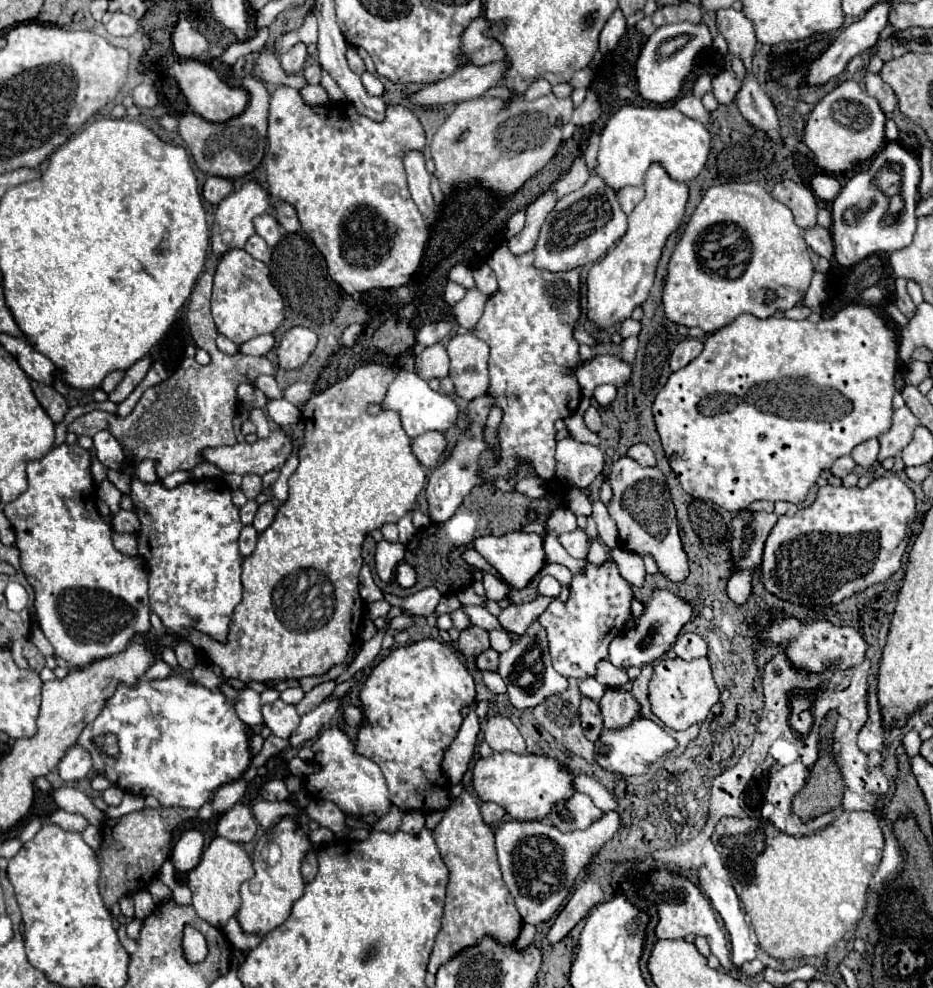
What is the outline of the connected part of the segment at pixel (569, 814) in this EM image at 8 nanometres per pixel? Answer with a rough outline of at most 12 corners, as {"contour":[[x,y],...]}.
{"contour":[[584,793],[554,803],[560,831],[586,829],[602,811]]}

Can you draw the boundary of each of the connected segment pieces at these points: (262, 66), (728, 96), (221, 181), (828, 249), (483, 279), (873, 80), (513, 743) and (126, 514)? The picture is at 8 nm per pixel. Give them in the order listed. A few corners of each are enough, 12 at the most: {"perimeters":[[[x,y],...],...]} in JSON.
{"perimeters":[[[258,55],[254,73],[264,83],[302,89],[304,77],[288,77],[278,57]],[[730,71],[712,79],[712,93],[722,105],[732,103],[740,81]],[[206,177],[204,199],[218,205],[234,189],[226,177]],[[816,225],[804,239],[820,257],[834,257],[830,231]],[[488,265],[474,269],[476,289],[488,297],[498,289]],[[866,75],[866,91],[886,115],[898,107],[896,95],[880,75]],[[502,715],[484,725],[494,751],[524,753],[518,727]],[[118,511],[110,525],[116,533],[138,533],[134,511]]]}

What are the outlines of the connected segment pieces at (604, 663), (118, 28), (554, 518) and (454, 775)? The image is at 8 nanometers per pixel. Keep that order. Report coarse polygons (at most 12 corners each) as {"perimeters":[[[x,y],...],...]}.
{"perimeters":[[[608,659],[596,665],[594,675],[602,685],[624,685],[628,675]],[[114,13],[106,29],[114,37],[132,35],[138,21]],[[560,507],[546,519],[546,531],[562,535],[576,529],[576,517]],[[474,703],[456,739],[446,749],[442,771],[460,783],[480,731]]]}

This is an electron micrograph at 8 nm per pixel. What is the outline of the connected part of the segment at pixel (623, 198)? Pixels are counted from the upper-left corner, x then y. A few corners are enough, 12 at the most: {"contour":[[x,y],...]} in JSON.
{"contour":[[642,187],[618,189],[626,215],[642,201]]}

